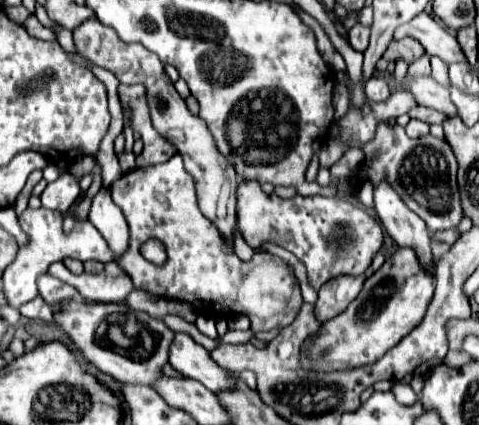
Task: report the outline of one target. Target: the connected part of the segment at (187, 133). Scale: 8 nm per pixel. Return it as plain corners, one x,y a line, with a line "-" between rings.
96,16
82,22
78,28
72,30
72,34
74,34
76,52
82,58
90,60
96,66
110,70
122,84
144,84
154,128
160,130
160,134
164,138
168,138
168,142
172,142
172,146
184,158
184,166
196,182
198,206
200,206
202,214
218,226
220,234
228,242
228,250
232,250
232,232
236,228
236,188
238,188
236,170
216,150
214,138
212,138
206,122
200,120
198,116
190,114
184,100
176,92
172,80
164,72
160,58
156,58
156,54
144,50
142,46
136,46
136,44
128,46
126,42
120,42
120,38
116,38
116,32
108,30
108,26
100,24

